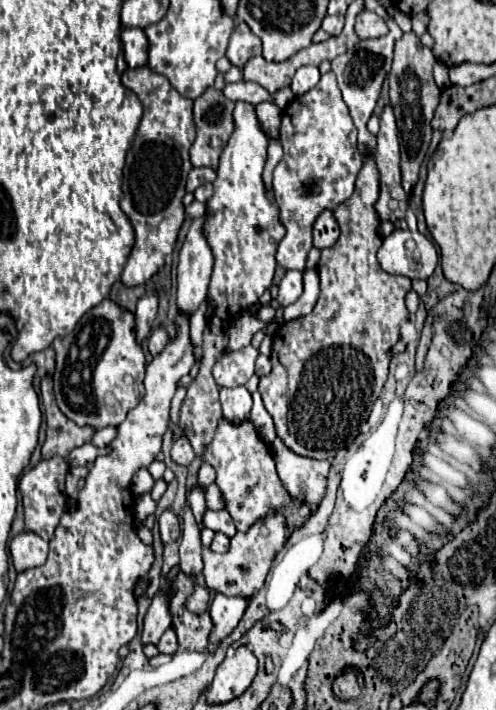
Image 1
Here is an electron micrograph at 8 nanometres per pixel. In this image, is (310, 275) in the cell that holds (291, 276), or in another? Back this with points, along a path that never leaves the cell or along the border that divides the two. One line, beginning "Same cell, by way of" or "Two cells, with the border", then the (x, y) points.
Two cells, with the border (285, 308), (288, 305), (295, 303), (300, 298), (300, 295), (302, 295), (304, 286), (304, 272)

